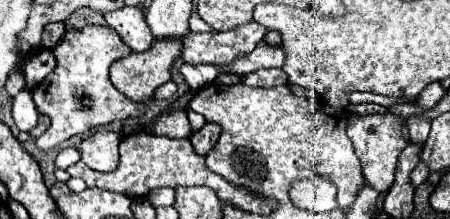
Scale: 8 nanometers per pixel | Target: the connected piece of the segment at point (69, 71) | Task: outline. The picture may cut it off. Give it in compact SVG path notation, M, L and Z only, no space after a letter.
M85 27L83 31L67 29L63 43L55 47L53 53L57 57L55 71L49 73L49 77L45 77L45 81L41 81L33 89L33 101L39 113L51 119L51 127L35 139L39 151L49 151L63 139L87 133L91 129L89 123L95 123L95 127L103 127L111 121L123 121L143 115L145 105L135 105L133 101L129 101L113 87L109 79L113 61L123 59L131 53L131 49L111 27Z

